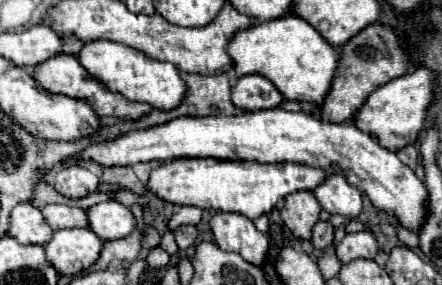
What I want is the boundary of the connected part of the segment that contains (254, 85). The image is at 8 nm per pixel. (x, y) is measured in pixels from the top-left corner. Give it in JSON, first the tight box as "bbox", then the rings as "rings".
{"bbox":[231,74,283,110],"rings":[[[249,74],[241,76],[239,82],[233,86],[231,100],[235,108],[241,110],[265,110],[265,108],[277,108],[283,96],[265,76]]]}

